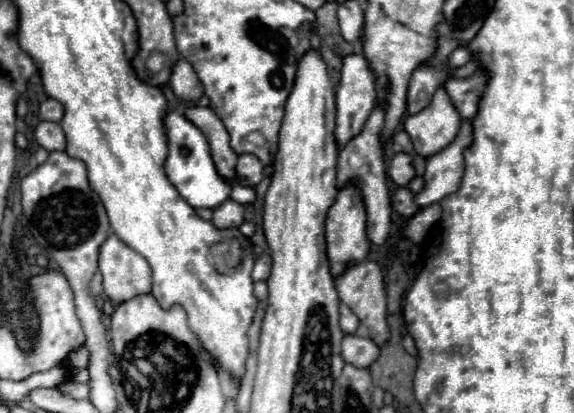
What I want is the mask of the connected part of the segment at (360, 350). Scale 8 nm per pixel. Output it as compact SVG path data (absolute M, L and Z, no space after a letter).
M346 335L342 339L342 357L346 363L352 363L354 367L368 369L376 361L378 353L380 353L378 345L368 337Z

